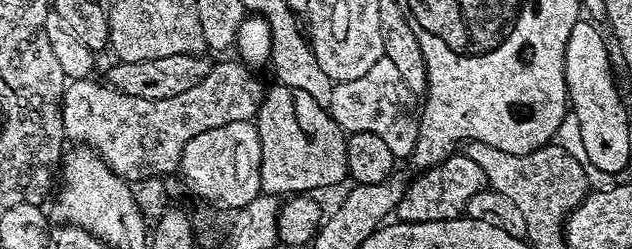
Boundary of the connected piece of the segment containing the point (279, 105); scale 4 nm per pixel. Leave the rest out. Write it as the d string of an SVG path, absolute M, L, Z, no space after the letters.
M267 87L258 107L256 123L260 134L260 182L262 192L279 198L287 194L314 194L317 188L330 188L343 179L347 179L346 171L346 138L347 133L330 117L329 111L316 102L304 90Z

